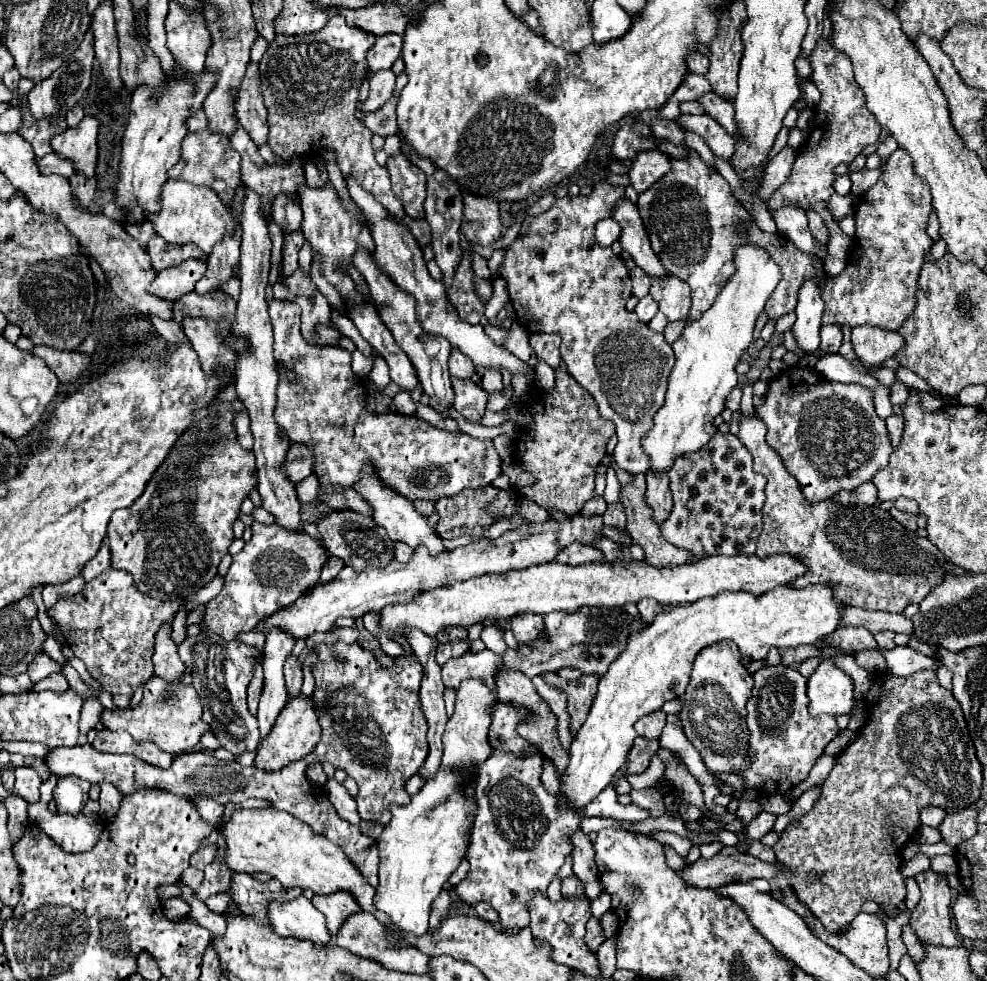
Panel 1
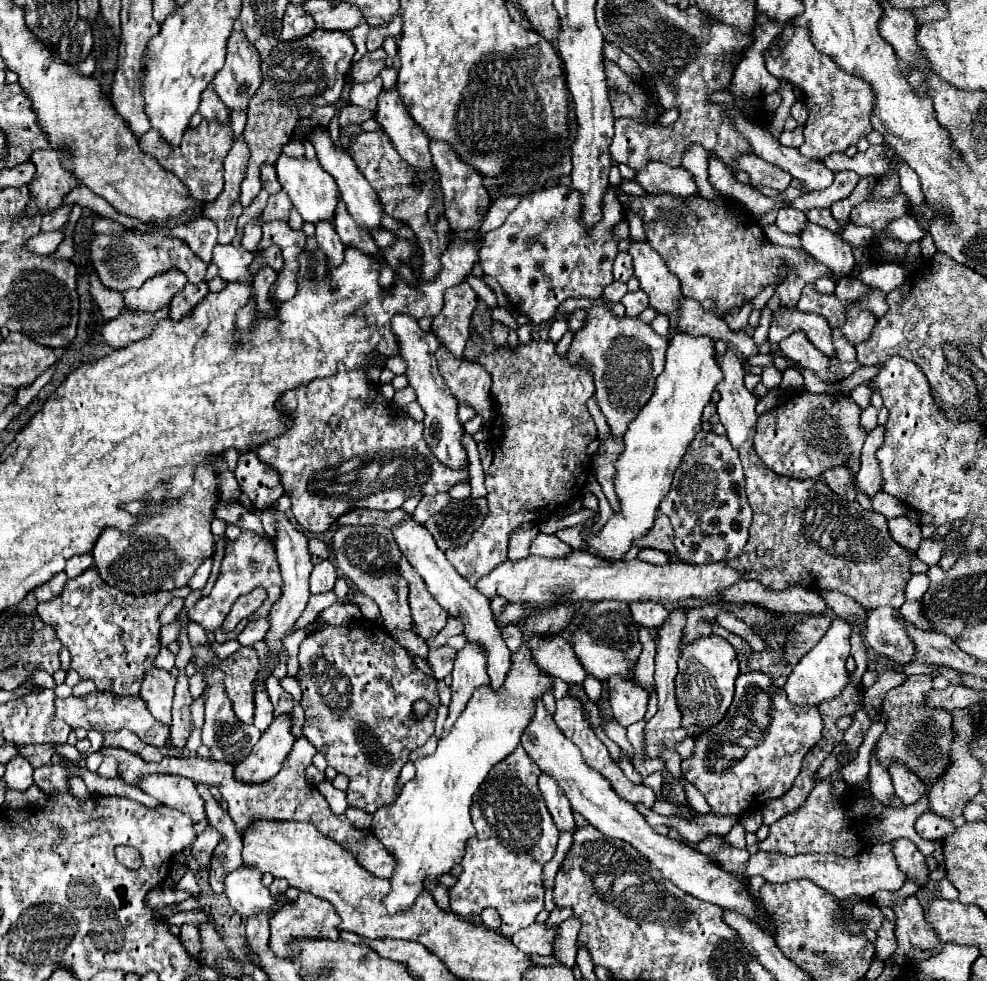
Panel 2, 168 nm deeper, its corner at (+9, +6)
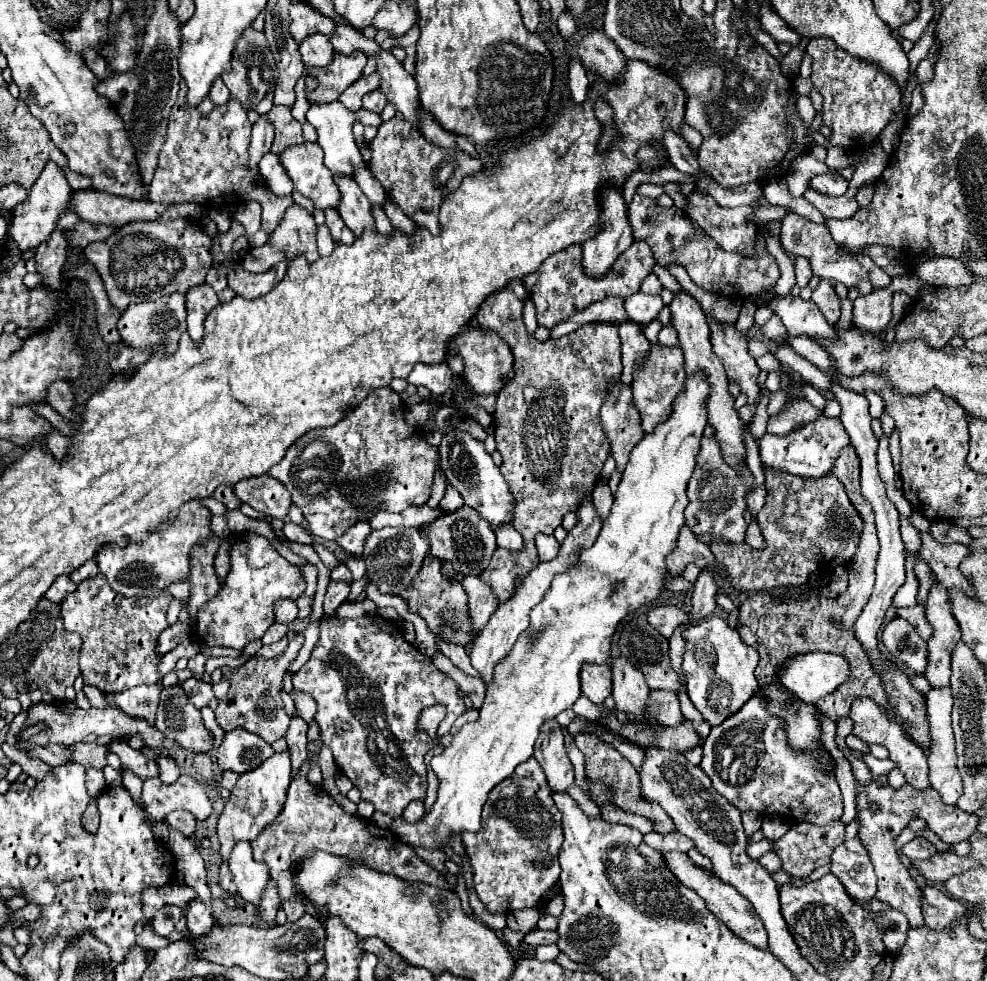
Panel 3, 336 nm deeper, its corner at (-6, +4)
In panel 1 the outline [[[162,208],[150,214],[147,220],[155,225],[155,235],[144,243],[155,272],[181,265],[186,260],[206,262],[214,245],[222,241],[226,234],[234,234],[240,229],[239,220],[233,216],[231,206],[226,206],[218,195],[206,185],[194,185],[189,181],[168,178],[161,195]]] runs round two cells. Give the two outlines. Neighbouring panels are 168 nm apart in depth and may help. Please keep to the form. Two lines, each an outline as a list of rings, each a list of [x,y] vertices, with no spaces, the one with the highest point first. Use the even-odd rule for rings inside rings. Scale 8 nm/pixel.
[[[168,178],[161,195],[162,208],[150,214],[147,220],[155,225],[155,234],[175,245],[194,244],[206,255],[212,253],[214,245],[222,241],[226,234],[234,234],[240,229],[239,220],[233,216],[231,206],[226,206],[218,195],[206,185],[194,185],[189,181]]]
[[[157,234],[144,243],[144,246],[151,260],[151,268],[155,269],[155,272],[181,265],[186,260],[206,262],[208,257],[206,253],[198,249],[197,245],[175,245],[174,243],[168,243]]]

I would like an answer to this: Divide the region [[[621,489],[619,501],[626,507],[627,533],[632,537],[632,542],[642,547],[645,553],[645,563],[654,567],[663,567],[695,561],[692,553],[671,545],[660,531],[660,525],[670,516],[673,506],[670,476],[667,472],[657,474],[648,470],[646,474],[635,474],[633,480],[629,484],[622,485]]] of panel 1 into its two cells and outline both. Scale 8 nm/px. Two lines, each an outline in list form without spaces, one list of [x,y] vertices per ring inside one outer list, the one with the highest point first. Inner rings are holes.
[[[648,470],[646,479],[646,503],[652,510],[652,520],[655,524],[663,524],[670,516],[673,500],[670,491],[670,476],[667,472],[657,474]]]
[[[635,474],[633,480],[626,485],[622,485],[619,494],[619,501],[626,507],[627,533],[632,537],[632,542],[640,545],[645,553],[645,563],[653,565],[654,567],[663,567],[667,565],[682,565],[687,562],[695,561],[694,555],[671,545],[670,542],[664,539],[660,531],[660,525],[655,524],[652,520],[652,510],[646,503],[646,479],[645,474]]]

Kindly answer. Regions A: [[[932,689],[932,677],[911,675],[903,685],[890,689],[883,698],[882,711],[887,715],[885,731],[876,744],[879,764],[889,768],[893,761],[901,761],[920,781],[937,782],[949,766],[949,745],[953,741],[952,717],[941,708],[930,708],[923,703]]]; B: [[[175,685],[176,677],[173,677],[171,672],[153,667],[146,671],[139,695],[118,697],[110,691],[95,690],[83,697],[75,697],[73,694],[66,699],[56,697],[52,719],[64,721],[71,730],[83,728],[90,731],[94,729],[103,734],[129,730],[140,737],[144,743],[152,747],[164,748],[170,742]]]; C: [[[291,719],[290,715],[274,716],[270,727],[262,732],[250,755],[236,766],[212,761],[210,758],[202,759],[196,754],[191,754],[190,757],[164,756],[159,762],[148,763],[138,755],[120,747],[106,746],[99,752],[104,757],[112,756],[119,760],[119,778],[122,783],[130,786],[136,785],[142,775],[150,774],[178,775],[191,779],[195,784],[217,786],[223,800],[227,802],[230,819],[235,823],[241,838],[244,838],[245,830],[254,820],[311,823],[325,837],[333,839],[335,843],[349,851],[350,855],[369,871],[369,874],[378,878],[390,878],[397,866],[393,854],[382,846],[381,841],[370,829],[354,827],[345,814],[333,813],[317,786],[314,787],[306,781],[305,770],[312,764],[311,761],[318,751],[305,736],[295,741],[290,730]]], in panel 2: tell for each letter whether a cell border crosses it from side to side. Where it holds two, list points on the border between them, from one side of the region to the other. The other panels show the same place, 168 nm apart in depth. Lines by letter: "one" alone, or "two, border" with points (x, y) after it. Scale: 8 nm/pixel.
A: one
B: two, border (139, 694), (148, 712), (158, 722), (165, 724), (169, 728)
C: two, border (295, 741), (278, 771), (261, 783), (250, 785), (237, 780), (233, 776), (234, 766)

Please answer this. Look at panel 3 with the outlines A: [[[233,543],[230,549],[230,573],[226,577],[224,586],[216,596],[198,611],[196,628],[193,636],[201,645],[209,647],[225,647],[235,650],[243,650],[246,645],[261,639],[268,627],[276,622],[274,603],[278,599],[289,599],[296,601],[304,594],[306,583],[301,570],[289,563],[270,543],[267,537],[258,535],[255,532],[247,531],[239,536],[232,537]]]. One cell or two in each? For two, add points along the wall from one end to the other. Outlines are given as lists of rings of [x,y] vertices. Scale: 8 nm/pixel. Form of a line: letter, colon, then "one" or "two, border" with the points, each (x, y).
A: one

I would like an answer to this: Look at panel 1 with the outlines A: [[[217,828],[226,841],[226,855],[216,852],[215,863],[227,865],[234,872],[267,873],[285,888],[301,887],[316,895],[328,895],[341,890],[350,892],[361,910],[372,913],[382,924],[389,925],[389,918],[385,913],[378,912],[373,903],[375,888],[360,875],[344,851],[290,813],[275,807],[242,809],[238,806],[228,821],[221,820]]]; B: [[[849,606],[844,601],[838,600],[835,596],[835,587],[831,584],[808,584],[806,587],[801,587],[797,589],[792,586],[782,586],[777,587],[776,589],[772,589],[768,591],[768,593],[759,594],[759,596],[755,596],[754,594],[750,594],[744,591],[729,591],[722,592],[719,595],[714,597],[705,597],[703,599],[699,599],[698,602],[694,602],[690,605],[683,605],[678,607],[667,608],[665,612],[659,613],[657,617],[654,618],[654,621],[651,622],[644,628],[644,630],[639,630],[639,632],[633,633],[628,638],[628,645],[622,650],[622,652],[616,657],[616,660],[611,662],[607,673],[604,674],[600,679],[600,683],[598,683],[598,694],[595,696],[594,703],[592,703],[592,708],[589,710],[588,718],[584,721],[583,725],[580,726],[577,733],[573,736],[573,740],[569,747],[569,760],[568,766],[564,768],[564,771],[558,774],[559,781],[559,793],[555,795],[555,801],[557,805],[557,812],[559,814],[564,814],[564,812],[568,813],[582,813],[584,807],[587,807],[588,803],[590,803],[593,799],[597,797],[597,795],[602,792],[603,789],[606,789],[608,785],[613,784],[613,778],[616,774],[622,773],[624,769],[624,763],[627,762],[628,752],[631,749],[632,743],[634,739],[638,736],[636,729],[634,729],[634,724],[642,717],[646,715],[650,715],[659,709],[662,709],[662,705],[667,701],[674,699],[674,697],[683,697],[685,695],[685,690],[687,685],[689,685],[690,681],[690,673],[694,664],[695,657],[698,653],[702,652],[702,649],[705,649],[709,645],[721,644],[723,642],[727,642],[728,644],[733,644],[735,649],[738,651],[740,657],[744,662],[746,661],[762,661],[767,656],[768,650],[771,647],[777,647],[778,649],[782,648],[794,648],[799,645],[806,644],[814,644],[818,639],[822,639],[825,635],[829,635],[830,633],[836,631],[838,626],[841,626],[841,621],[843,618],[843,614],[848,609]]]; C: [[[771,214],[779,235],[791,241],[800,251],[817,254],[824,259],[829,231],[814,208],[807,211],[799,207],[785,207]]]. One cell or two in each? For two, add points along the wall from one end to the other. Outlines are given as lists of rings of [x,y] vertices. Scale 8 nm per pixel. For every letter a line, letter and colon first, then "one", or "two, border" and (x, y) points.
A: one
B: one
C: two, border (808, 211), (806, 218), (810, 234), (820, 245), (824, 244)

